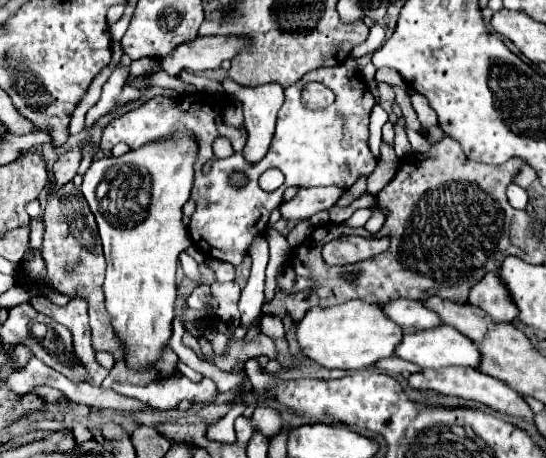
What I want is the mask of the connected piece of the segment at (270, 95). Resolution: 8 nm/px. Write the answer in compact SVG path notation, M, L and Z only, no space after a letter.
M226 77L222 81L222 87L228 93L228 97L232 97L232 99L242 103L244 123L246 123L246 131L248 131L248 143L244 147L244 155L246 155L246 161L256 163L258 159L262 159L262 155L266 155L266 151L270 147L270 139L274 135L276 113L280 111L280 107L284 103L284 87L280 83L266 83L266 85L258 85L258 87L244 87L244 85L238 85L236 81L232 81L230 77Z

